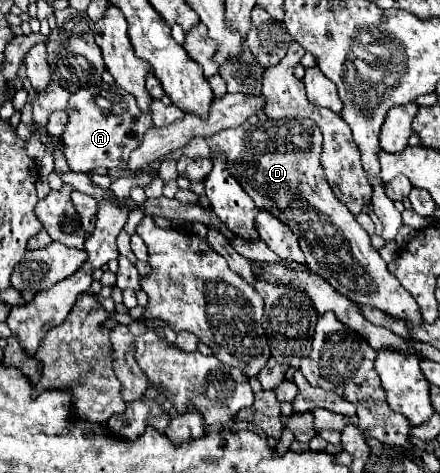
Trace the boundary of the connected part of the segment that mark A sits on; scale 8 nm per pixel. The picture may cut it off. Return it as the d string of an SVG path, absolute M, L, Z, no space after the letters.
M106 85L100 95L94 91L98 89L78 89L70 95L66 107L68 123L62 131L62 143L68 167L76 173L92 173L100 167L124 169L124 161L128 161L132 149L140 145L142 135L148 131L148 127L152 127L152 117L144 117L136 101L132 101L132 97L128 97L122 89Z

